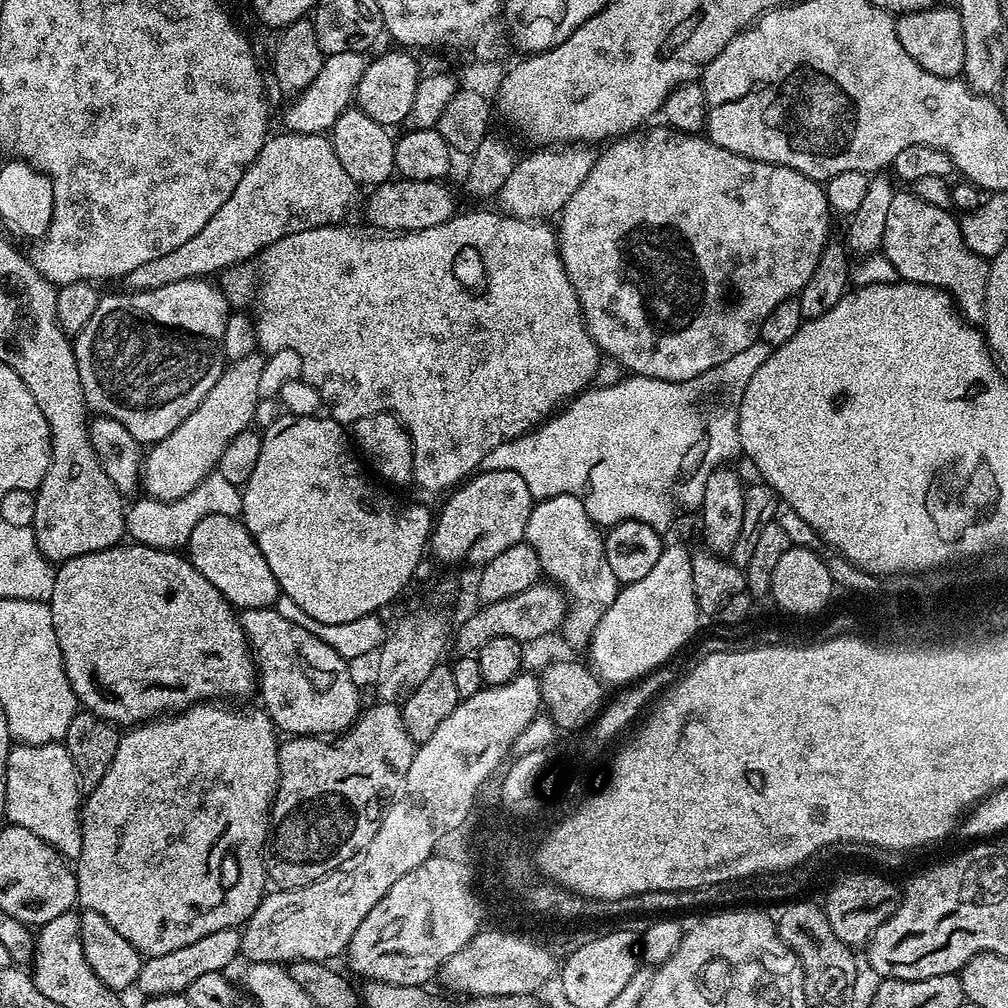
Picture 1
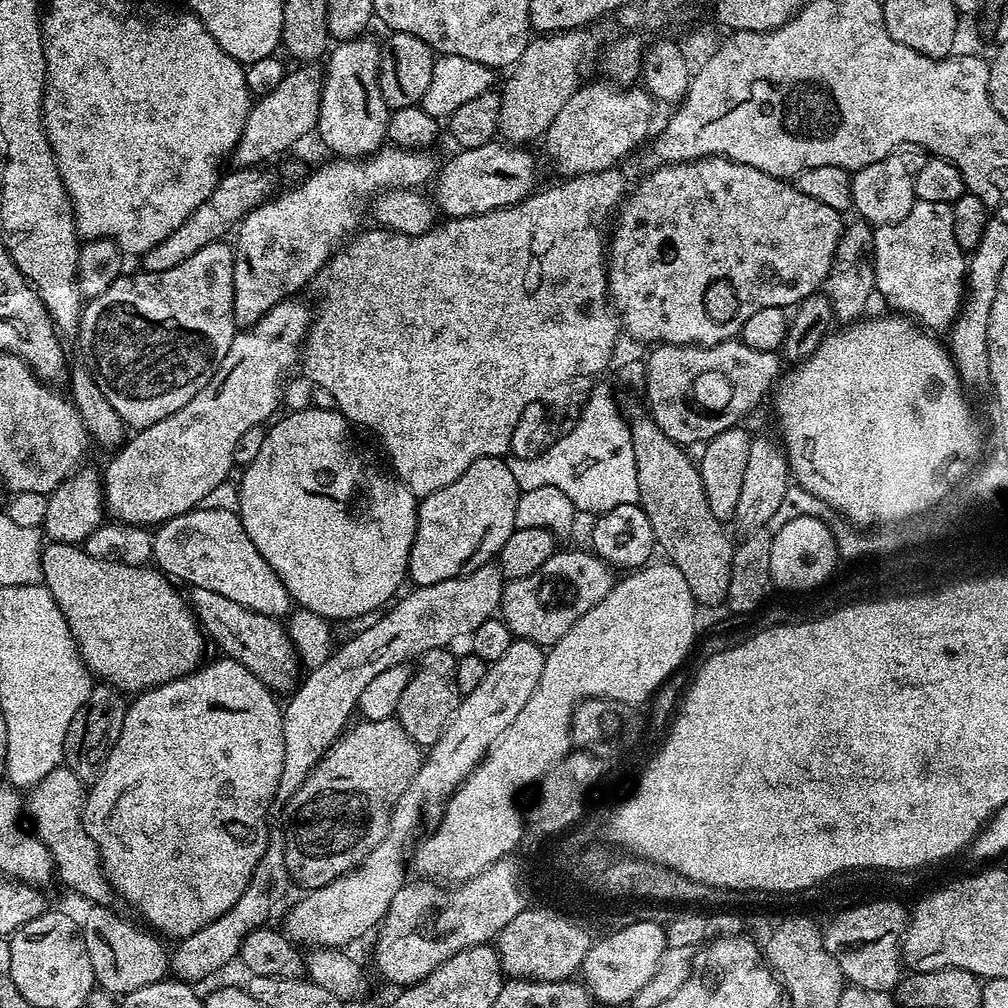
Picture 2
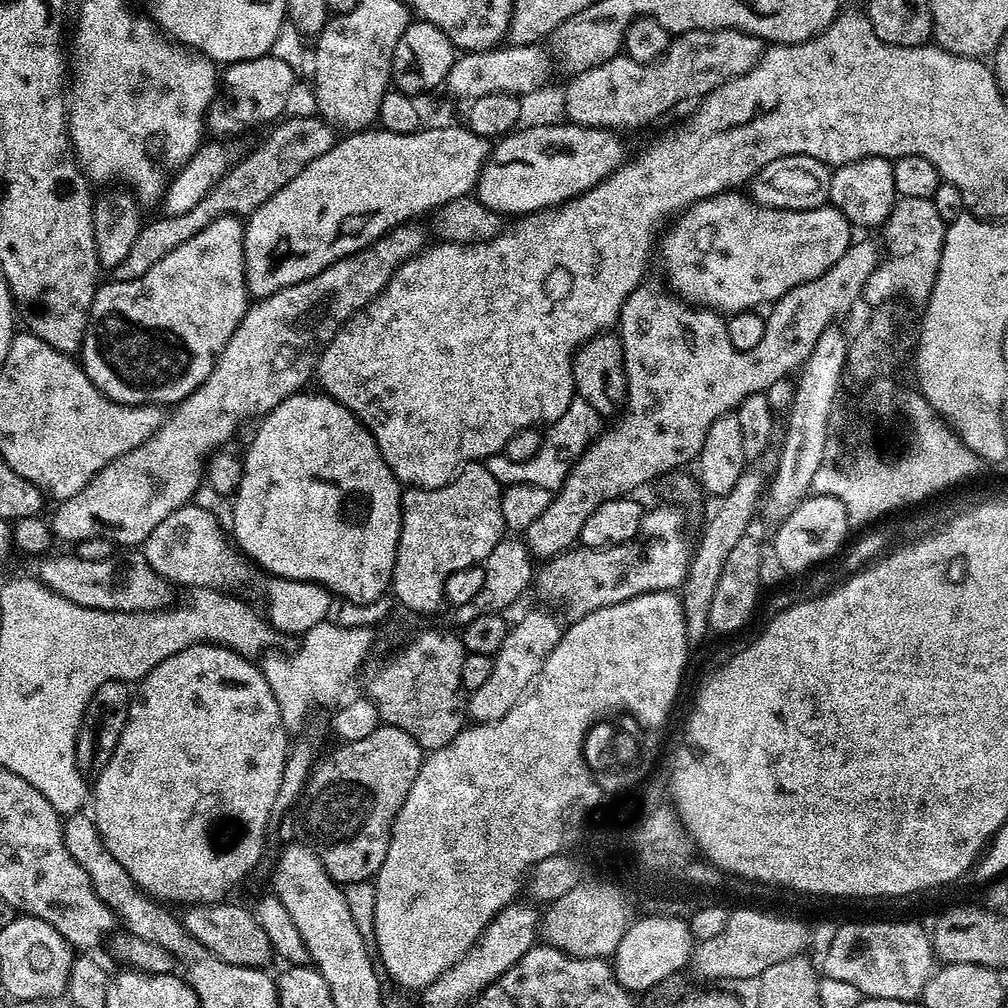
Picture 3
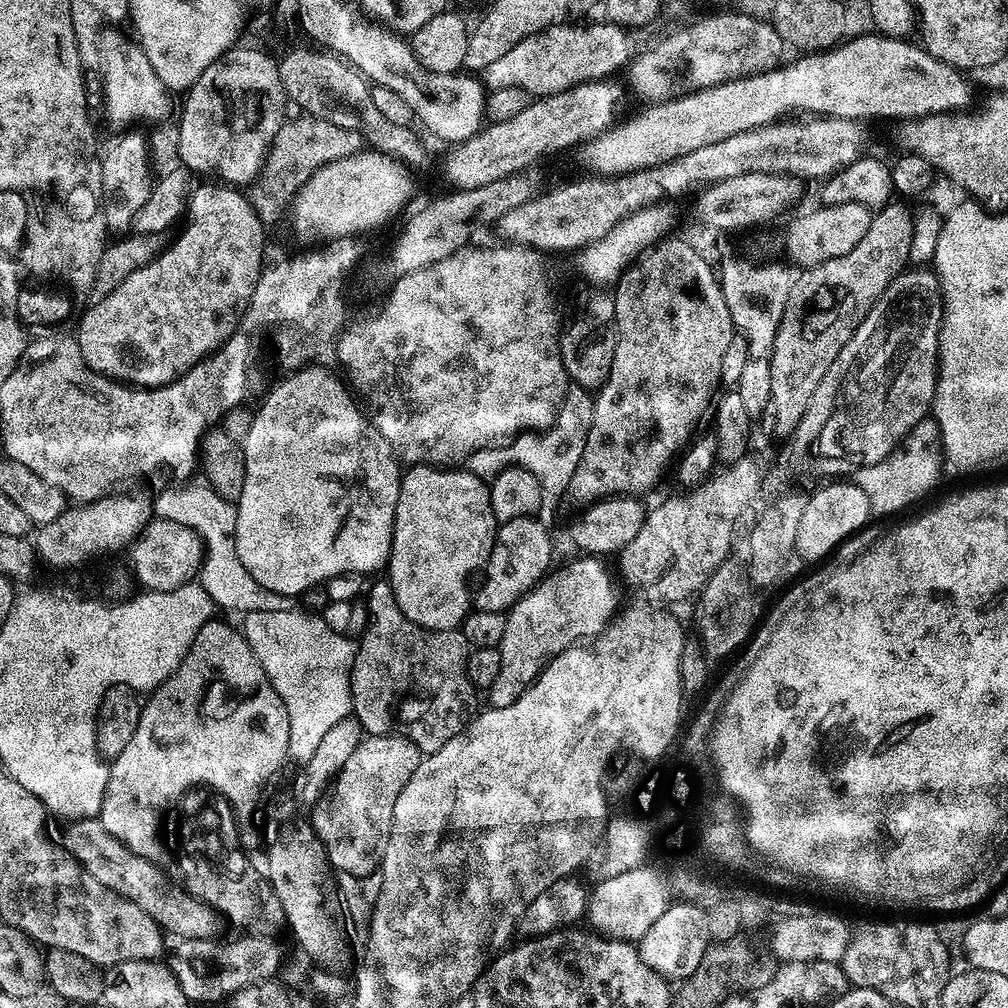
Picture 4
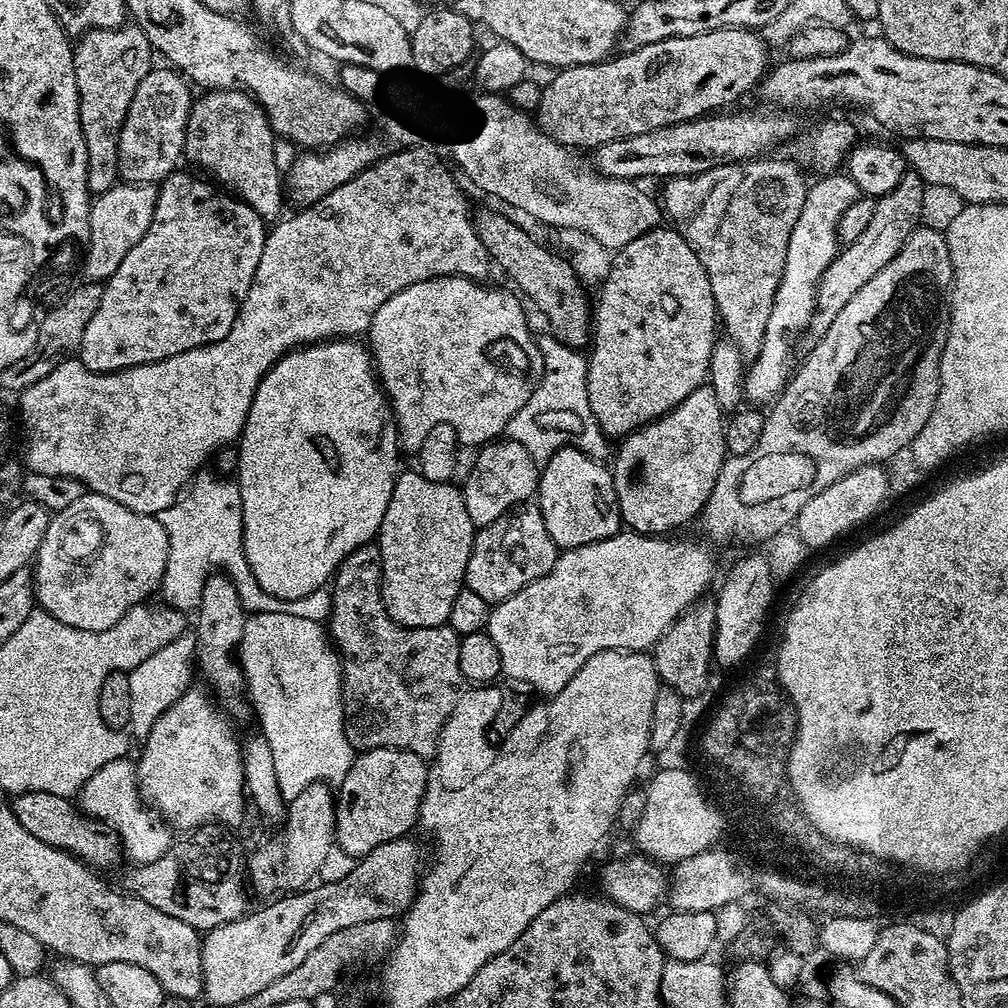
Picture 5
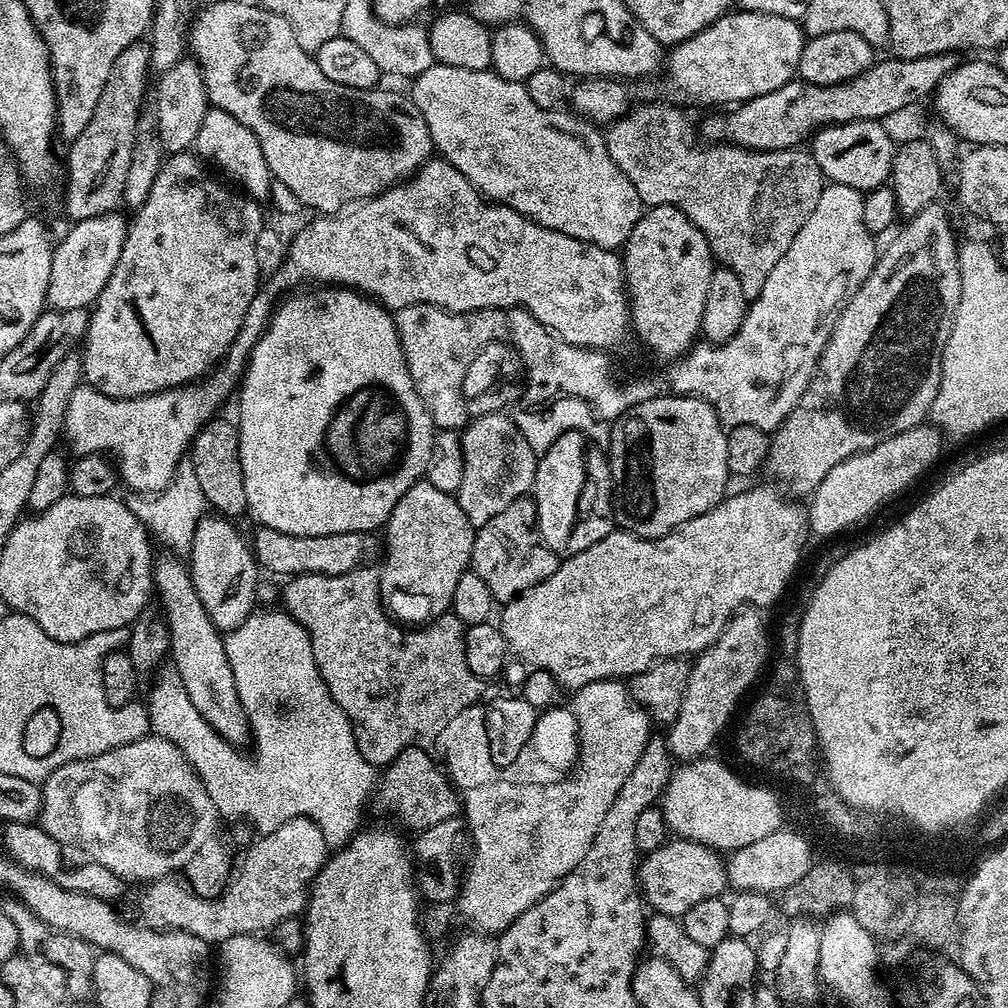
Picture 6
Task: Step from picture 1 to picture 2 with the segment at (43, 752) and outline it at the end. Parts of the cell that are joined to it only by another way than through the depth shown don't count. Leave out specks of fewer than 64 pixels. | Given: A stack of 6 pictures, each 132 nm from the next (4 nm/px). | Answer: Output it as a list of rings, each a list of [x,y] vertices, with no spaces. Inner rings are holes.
[[[61,766],[46,774],[46,778],[27,793],[26,812],[30,824],[32,820],[34,834],[44,843],[46,850],[50,850],[58,880],[82,899],[89,900],[89,905],[112,908],[118,900],[116,890],[106,878],[98,846],[94,846],[90,834],[84,829],[85,795],[85,781],[79,780],[68,767]]]

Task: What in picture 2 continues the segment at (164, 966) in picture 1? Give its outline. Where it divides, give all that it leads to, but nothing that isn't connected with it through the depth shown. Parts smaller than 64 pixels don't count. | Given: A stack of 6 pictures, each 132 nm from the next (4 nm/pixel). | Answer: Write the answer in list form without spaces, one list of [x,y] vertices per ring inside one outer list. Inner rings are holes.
[[[273,831],[262,858],[258,858],[258,866],[254,866],[254,874],[250,874],[246,890],[242,890],[242,898],[238,898],[238,902],[234,902],[234,906],[226,910],[226,914],[214,918],[214,922],[202,926],[202,930],[183,937],[177,943],[180,945],[171,949],[170,968],[179,979],[197,982],[196,980],[204,980],[207,976],[214,975],[219,968],[226,967],[231,960],[235,961],[239,957],[246,934],[265,927],[271,921],[268,919],[271,918],[276,903],[287,894],[288,886],[290,887],[285,847],[285,833]]]

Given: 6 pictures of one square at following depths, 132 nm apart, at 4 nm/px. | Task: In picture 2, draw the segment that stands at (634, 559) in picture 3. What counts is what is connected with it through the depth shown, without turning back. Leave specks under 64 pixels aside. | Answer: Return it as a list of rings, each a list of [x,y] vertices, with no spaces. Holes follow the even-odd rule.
[[[558,550],[534,573],[505,583],[500,616],[515,637],[549,648],[565,636],[582,614],[588,613],[609,593],[615,581],[613,569],[595,553]]]

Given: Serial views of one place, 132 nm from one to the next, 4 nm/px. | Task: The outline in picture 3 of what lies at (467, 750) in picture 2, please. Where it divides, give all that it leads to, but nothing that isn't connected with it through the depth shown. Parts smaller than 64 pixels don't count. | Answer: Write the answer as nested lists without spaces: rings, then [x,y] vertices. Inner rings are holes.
[[[528,612],[517,624],[513,623],[506,634],[506,642],[502,642],[502,650],[496,652],[490,679],[467,697],[467,719],[485,724],[513,712],[533,687],[534,681],[544,669],[546,658],[550,658],[550,650],[558,646],[561,635],[562,624],[548,612]]]

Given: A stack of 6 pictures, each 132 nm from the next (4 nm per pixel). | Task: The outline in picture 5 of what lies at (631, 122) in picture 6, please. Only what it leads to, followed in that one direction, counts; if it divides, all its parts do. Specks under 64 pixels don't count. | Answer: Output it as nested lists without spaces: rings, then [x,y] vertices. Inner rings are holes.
[[[755,158],[734,164],[719,164],[716,168],[699,172],[697,176],[673,176],[665,183],[668,185],[664,188],[664,200],[662,199],[663,211],[667,215],[669,212],[677,220],[675,223],[678,225],[678,231],[686,238],[690,250],[694,250],[694,254],[698,254],[698,262],[702,262],[702,266],[706,270],[706,278],[710,278],[710,290],[714,294],[718,320],[723,331],[724,328],[728,331],[725,332],[727,337],[736,343],[741,355],[748,362],[755,360],[756,355],[762,350],[766,322],[770,322],[770,310],[774,310],[774,298],[778,294],[778,286],[782,282],[782,272],[786,266],[786,250],[790,246],[790,233],[794,231],[794,226],[798,222],[798,214],[802,214],[802,205],[806,202],[809,186],[809,181],[804,180],[805,173],[802,171],[801,165],[788,158],[785,160],[768,159],[772,158]]]

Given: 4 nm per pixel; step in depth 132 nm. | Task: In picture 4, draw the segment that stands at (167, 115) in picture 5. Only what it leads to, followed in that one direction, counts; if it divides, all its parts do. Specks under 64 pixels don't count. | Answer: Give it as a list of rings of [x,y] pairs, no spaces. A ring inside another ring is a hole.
[[[128,130],[125,132],[128,132],[125,134],[125,136],[120,136],[117,138],[116,141],[113,142],[112,145],[109,146],[108,148],[108,153],[105,154],[104,156],[104,161],[101,162],[100,168],[98,164],[98,195],[102,201],[102,215],[104,218],[105,225],[109,229],[112,228],[124,228],[133,223],[136,219],[136,212],[138,211],[139,208],[144,206],[146,204],[146,198],[150,198],[150,194],[152,193],[152,185],[154,183],[154,175],[152,176],[152,172],[150,169],[148,169],[148,140],[146,137],[143,136],[142,133],[140,132],[130,132],[134,130]]]

